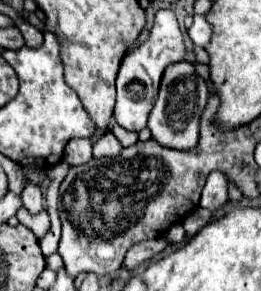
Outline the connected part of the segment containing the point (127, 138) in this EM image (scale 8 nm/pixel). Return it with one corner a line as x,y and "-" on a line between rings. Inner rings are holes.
112,126
112,134
122,142
124,148
126,148
126,146
132,146
132,144
138,142
138,134
136,134
136,132
128,132
128,130
120,128
120,126

